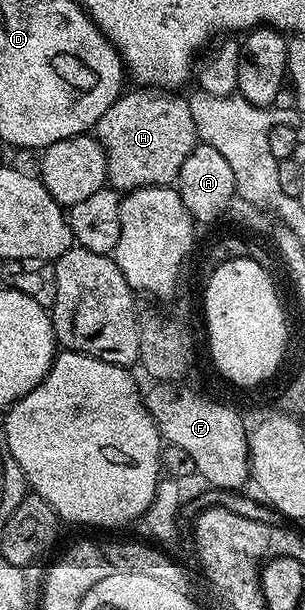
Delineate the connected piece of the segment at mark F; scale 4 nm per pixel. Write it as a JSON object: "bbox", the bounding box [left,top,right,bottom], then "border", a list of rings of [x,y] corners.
{"bbox":[144,382,251,489],"border":[[[154,382],[152,386],[153,388],[151,388],[150,391],[147,391],[147,394],[144,396],[144,401],[146,407],[149,408],[151,417],[155,420],[155,422],[157,422],[157,428],[161,431],[162,440],[164,440],[166,444],[174,443],[175,445],[179,445],[179,449],[185,450],[186,453],[189,454],[193,460],[195,460],[197,473],[201,474],[207,479],[210,488],[216,489],[216,487],[241,487],[245,482],[248,484],[251,479],[251,472],[249,469],[249,432],[247,430],[246,420],[243,419],[238,421],[237,413],[236,415],[233,415],[233,412],[238,408],[236,406],[230,405],[229,403],[216,403],[216,401],[213,399],[204,399],[204,394],[198,393],[196,390],[194,390],[193,387],[189,385]]]}

